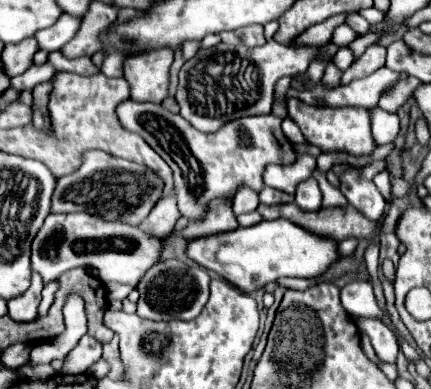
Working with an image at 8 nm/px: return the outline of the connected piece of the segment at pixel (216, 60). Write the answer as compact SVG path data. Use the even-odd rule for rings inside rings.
M268 40L264 46L232 46L220 42L214 48L200 50L194 58L186 60L176 90L180 116L186 118L200 132L216 132L230 120L240 116L256 116L272 112L274 84L282 76L306 72L310 62L320 56L320 48L312 46L282 46ZM226 60L226 62L222 62Z

